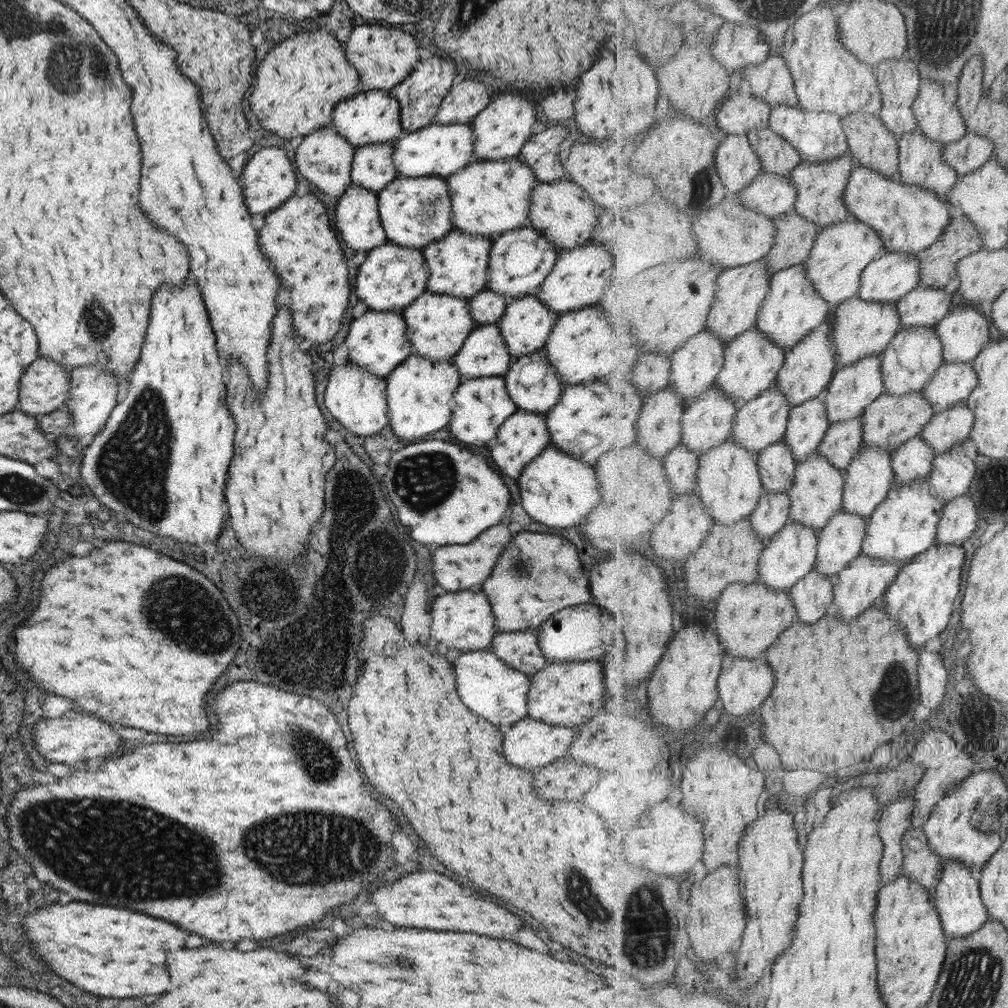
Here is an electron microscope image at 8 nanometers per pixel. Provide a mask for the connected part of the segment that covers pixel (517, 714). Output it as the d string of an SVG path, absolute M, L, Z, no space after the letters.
M488 648L452 654L458 698L479 718L503 730L527 716L527 691L530 675L519 672L499 660Z

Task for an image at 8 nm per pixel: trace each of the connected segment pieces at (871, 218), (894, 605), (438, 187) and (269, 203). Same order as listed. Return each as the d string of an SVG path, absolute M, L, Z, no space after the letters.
M860 165L852 172L844 199L851 218L875 228L889 253L917 254L933 247L957 214L947 197Z
M935 543L928 551L917 555L900 569L898 578L883 596L885 610L904 624L909 640L923 646L931 638L939 636L947 626L955 610L955 600L961 594L961 570L965 564L965 548L961 545Z
M396 176L385 188L376 192L379 224L383 227L386 241L404 247L423 248L445 237L451 226L450 196L446 178L418 176L415 178Z
M272 145L262 147L256 151L242 168L243 185L241 183L243 204L247 212L252 214L264 214L278 208L293 194L295 188L295 172L287 156L285 149Z

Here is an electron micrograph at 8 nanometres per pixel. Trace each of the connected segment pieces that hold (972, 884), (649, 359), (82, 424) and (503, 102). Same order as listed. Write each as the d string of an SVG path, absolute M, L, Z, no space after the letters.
M945 861L941 880L937 884L933 896L935 896L935 902L940 910L941 920L944 922L944 929L949 939L972 935L991 920L988 908L982 898L980 879L975 880L970 866L963 861Z
M644 353L630 375L631 382L644 398L670 384L672 357L661 353Z
M101 363L72 368L70 371L69 396L63 406L72 414L72 423L66 430L69 438L78 438L84 442L97 433L108 419L116 405L118 378L104 371Z
M505 91L479 111L470 121L474 138L473 158L477 161L499 160L507 157L516 157L521 147L531 134L531 126L535 122L535 103L525 95L516 94L514 91Z

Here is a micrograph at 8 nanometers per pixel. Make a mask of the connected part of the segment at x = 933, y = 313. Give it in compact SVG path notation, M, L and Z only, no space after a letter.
M919 286L897 301L903 328L934 327L953 309L952 288Z

